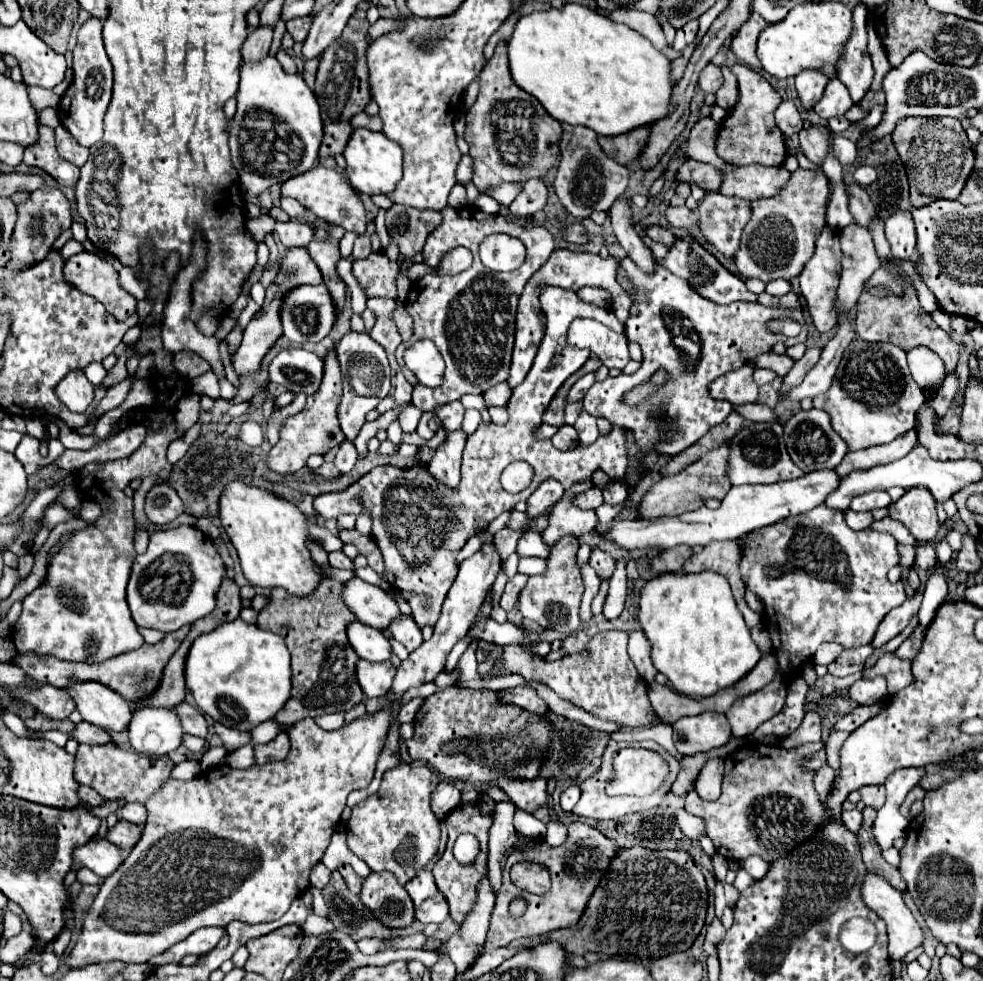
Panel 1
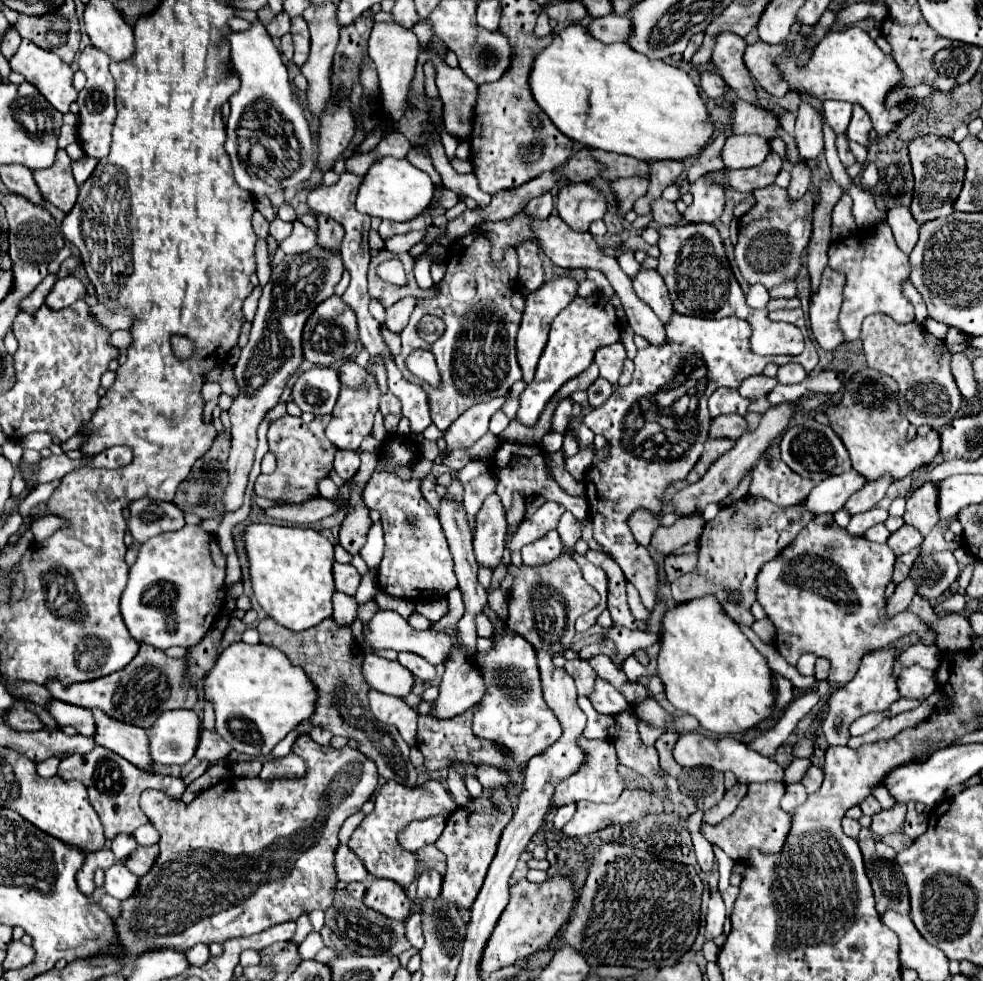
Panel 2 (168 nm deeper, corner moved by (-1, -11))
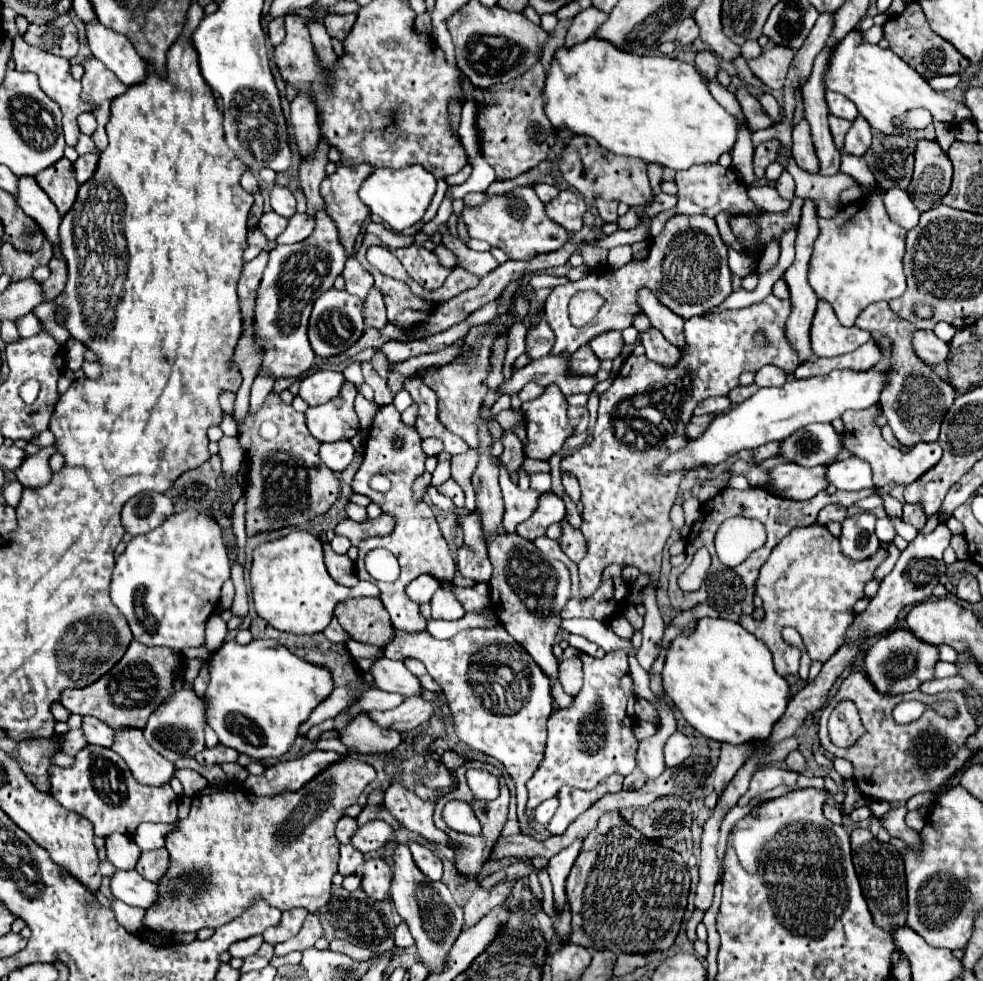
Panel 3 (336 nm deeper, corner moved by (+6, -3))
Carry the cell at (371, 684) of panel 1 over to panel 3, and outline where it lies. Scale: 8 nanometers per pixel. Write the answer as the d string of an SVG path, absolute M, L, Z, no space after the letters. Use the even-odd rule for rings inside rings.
M363 711L353 719L347 733L341 733L341 741L347 747L355 747L357 753L385 753L393 751L401 743L401 733L393 729L381 729L375 725L369 713Z

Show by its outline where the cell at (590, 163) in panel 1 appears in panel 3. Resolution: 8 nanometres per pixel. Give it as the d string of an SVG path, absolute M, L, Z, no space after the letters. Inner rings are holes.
M571 189L559 191L559 195L547 203L547 215L561 227L565 227L569 233L575 233L583 227L583 213L587 211L585 201L573 193Z

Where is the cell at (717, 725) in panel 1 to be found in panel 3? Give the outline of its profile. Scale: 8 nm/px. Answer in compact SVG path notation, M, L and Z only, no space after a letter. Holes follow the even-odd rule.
M675 731L665 743L665 763L667 763L667 767L675 767L675 765L683 763L683 759L687 759L689 755L691 755L689 737L683 735L681 731Z

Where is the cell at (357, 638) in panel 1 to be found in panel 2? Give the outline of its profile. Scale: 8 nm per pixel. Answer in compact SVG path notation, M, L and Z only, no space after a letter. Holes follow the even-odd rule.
M374 653L364 657L364 677L368 685L380 693L404 699L414 689L414 675L398 661L388 661Z

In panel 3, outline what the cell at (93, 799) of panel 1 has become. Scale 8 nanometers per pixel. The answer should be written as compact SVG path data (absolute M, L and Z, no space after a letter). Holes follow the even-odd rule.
M113 833L105 837L105 849L107 849L107 859L121 869L135 867L137 857L141 855L141 849L137 849L133 839L121 833Z

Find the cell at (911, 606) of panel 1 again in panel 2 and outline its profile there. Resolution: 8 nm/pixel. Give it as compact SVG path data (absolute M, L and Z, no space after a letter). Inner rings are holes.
M892 647L876 649L876 651L868 653L866 657L862 657L862 663L860 663L856 677L850 683L846 683L844 687L830 693L830 697L826 701L828 715L824 719L824 735L826 735L826 741L830 745L848 745L848 739L850 739L848 727L852 721L856 721L858 717L868 715L868 713L882 713L882 711L890 709L890 705L894 701L900 699L900 693L898 693L896 683L894 683L894 657L896 657L896 649L892 649ZM838 717L842 717L840 733L834 731L834 721Z

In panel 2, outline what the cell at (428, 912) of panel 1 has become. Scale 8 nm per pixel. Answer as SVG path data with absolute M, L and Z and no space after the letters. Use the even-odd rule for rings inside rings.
M414 911L414 915L406 921L406 937L410 941L410 945L414 949L420 949L424 945L424 937L422 937L422 917L418 911Z

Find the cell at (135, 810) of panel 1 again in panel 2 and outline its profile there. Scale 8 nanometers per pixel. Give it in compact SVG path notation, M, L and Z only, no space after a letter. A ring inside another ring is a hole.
M146 823L134 831L134 839L138 841L138 845L154 845L154 843L158 843L160 835L156 833L156 829L150 823Z

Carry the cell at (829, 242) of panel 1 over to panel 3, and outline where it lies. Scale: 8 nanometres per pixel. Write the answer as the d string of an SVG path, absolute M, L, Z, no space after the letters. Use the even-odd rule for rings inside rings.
M821 299L817 303L817 311L811 323L811 349L817 357L837 357L849 353L869 339L871 335L867 331L859 329L857 337L857 327L843 327L827 301Z

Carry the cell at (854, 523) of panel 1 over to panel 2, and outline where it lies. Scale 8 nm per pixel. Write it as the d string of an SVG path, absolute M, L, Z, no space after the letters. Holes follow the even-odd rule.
M874 525L872 529L866 531L866 539L874 543L886 543L888 537L890 537L890 531L884 525Z

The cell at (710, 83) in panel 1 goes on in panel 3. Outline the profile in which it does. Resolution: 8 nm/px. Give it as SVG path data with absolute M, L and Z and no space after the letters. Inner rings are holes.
M703 49L695 57L695 67L707 81L713 81L717 77L717 71L719 71L719 59L711 51Z

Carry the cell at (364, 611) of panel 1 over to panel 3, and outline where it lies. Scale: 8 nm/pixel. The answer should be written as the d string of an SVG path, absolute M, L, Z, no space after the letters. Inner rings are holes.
M497 625L493 629L469 629L469 631L459 631L453 639L439 641L429 635L429 631L417 631L417 633L407 633L401 629L395 629L393 639L387 643L389 657L391 659L405 659L405 657L415 657L423 661L427 667L429 675L433 681L443 689L445 699L449 709L453 711L453 725L457 737L473 747L475 751L481 751L497 761L503 763L507 775L515 783L517 793L517 816L520 822L522 833L529 825L529 818L526 815L526 803L528 792L526 783L529 777L535 773L537 765L543 759L545 753L545 741L547 741L547 719L551 715L551 693L549 693L549 679L541 669L537 669L537 663L513 641L513 637L505 631L503 625ZM493 687L501 687L501 695Z

